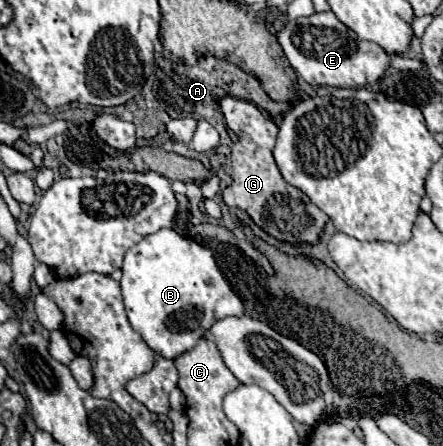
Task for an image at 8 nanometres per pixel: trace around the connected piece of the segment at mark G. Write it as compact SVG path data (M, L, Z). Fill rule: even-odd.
M225 96L221 100L221 112L227 120L229 130L233 130L239 140L231 150L231 166L233 166L233 184L223 190L223 200L227 206L237 206L245 210L251 220L265 230L269 236L297 244L317 244L319 236L329 222L329 216L319 210L307 194L299 188L291 186L279 172L273 160L273 146L277 138L277 126L271 118L263 116L253 102Z

